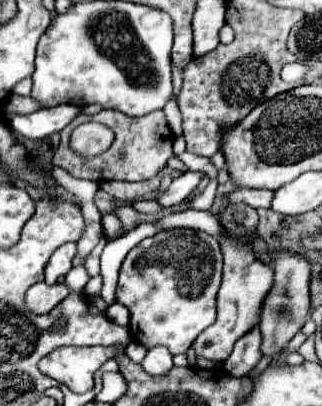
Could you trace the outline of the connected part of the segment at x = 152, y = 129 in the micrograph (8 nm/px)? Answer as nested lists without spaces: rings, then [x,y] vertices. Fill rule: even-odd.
[[[101,111],[97,115],[83,115],[81,113],[61,131],[61,143],[55,149],[53,163],[57,167],[65,169],[67,173],[71,173],[73,177],[79,177],[79,179],[91,179],[91,181],[111,181],[111,179],[115,179],[115,181],[145,181],[145,179],[155,177],[167,165],[167,159],[173,155],[171,145],[173,145],[173,133],[167,125],[167,119],[165,119],[163,111],[153,111],[153,113],[143,115],[143,117],[127,117],[119,111]],[[85,121],[103,123],[109,129],[113,129],[113,133],[115,133],[113,145],[105,153],[95,155],[91,159],[83,159],[81,155],[77,155],[69,147],[71,131],[77,125],[85,123]]]

